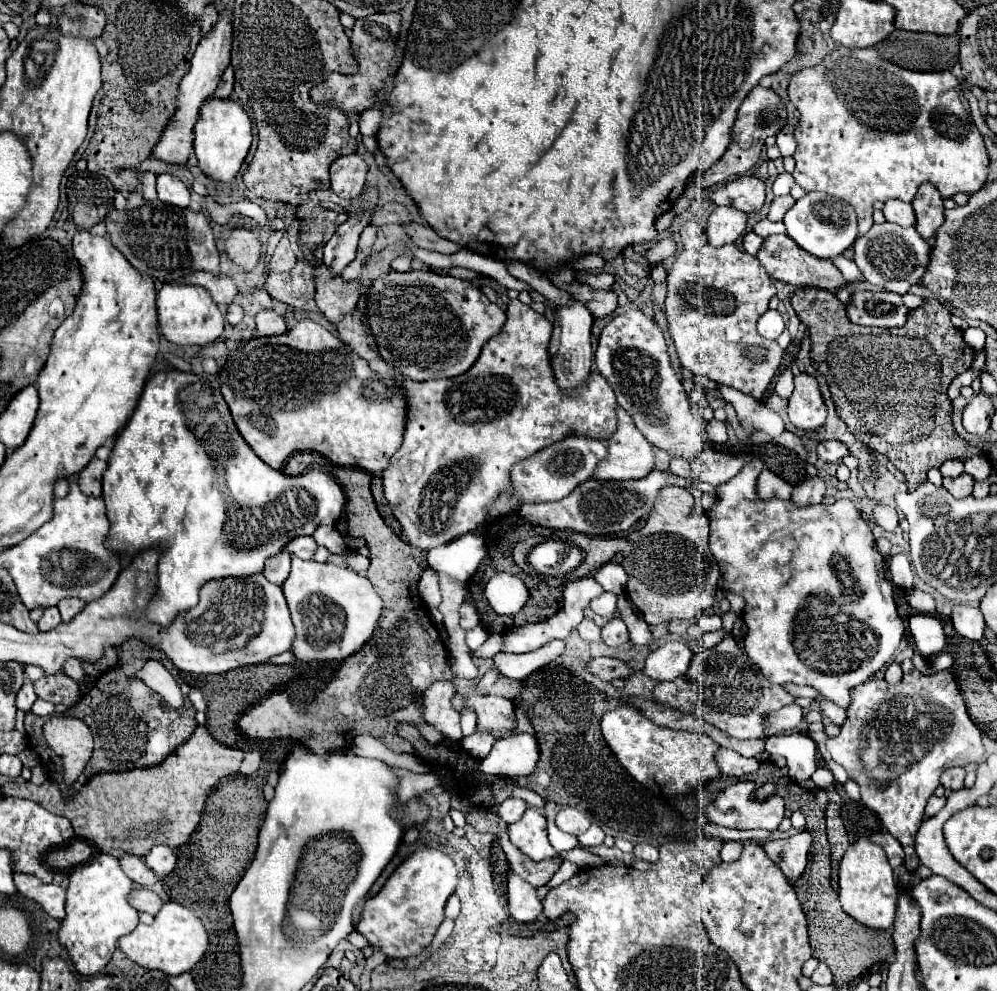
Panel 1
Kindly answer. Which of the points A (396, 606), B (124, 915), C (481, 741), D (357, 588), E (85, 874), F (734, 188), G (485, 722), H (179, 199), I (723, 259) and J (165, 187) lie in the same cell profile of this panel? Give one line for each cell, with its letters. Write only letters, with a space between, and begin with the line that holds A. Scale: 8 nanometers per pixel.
A
B E
C
D
F
G
H J
I

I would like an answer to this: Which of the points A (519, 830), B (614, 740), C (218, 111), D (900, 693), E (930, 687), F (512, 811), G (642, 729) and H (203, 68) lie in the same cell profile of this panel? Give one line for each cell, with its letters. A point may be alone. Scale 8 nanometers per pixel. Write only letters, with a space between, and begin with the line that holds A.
A
B G
C
D E
F
H

